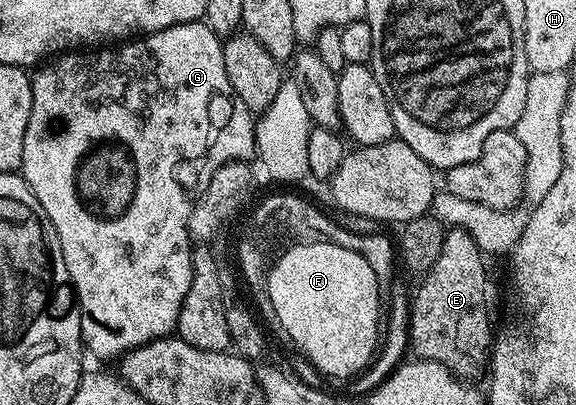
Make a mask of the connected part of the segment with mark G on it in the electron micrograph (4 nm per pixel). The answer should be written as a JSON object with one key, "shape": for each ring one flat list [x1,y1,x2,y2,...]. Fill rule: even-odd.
{"shape":[[201,20,177,23,173,27,165,27,156,33,143,35,114,47,103,47,98,51,67,51,34,70,31,90,33,107,29,115,29,127,25,131,21,176,33,191,33,195,37,195,45,215,57,231,61,255,65,259,65,267,69,271,71,287,75,291,81,315,81,335,86,352,90,356,92,353,95,357,119,359,124,353,131,353,150,341,172,336,179,324,185,295,189,291,195,270,191,265,193,234,189,228,193,202,200,193,207,192,207,185,222,165,227,165,230,161,247,161,257,153,256,122,245,103,237,99,229,83,229,75,225,75,223,41,208,27,206,20]]}

